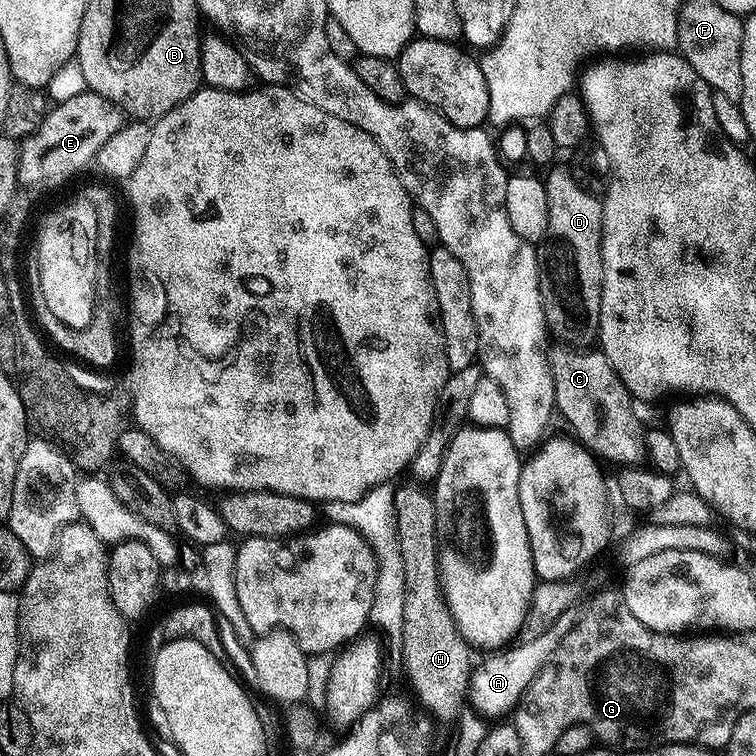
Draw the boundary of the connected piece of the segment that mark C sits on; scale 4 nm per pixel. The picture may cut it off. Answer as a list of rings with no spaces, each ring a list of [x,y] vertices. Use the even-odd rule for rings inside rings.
[[[560,350],[552,352],[550,363],[552,377],[554,378],[554,398],[556,399],[556,412],[572,427],[571,435],[583,444],[593,456],[601,461],[616,464],[615,466],[640,466],[645,463],[648,451],[644,434],[645,425],[640,425],[640,416],[636,413],[637,405],[634,398],[626,390],[622,378],[610,366],[610,362],[599,350]]]

